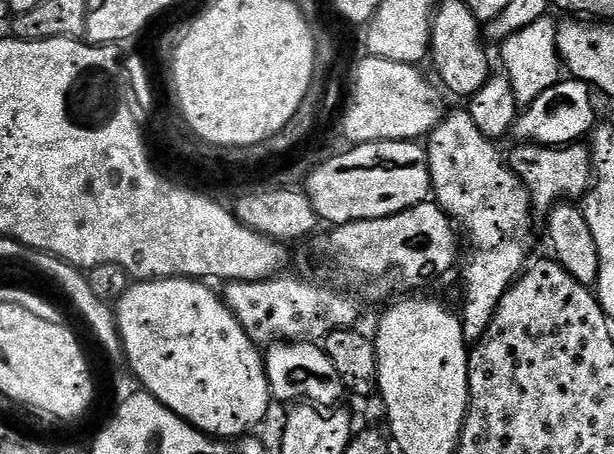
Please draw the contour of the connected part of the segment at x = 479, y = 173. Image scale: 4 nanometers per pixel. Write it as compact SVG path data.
M464 108L454 111L453 114L452 111L445 113L443 120L432 129L432 133L426 138L434 201L449 218L458 223L458 230L463 241L466 246L466 241L468 241L468 246L472 249L469 254L467 251L463 255L462 265L459 267L459 270L461 269L460 278L464 281L464 303L458 306L458 313L464 341L469 344L479 342L486 332L486 328L490 328L490 320L494 320L494 312L498 308L502 296L516 281L529 261L528 222L524 219L529 207L520 206L526 202L526 191L522 180L512 171L505 155L503 153L500 155L500 150L496 146L499 145L493 139L482 136L482 132L478 132L474 120L470 120L467 109Z

